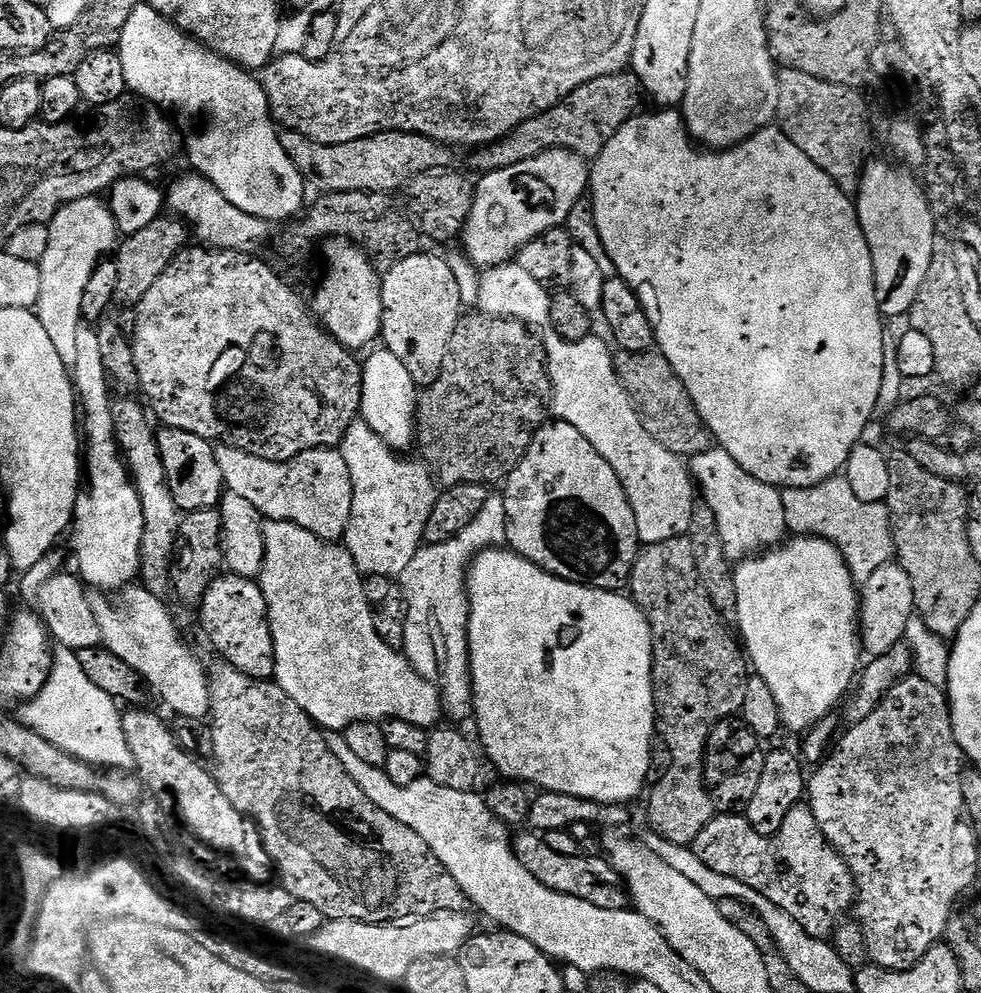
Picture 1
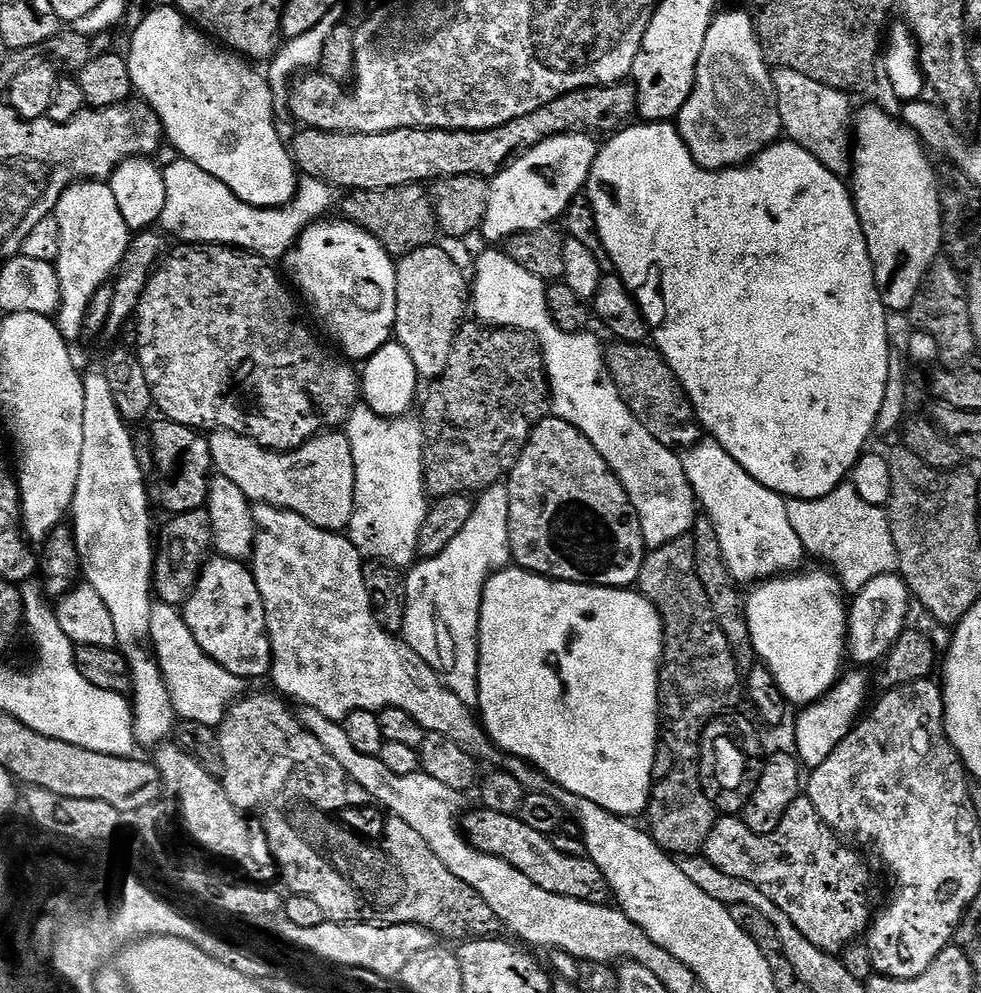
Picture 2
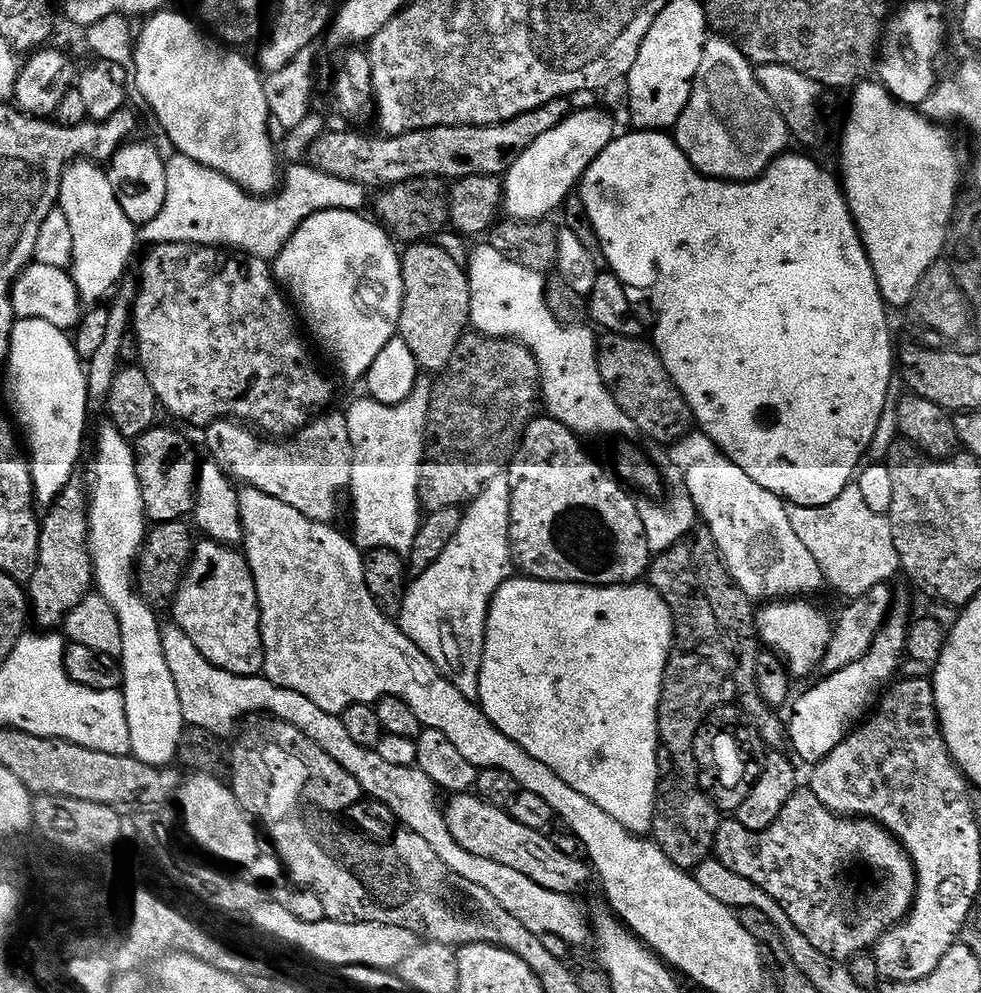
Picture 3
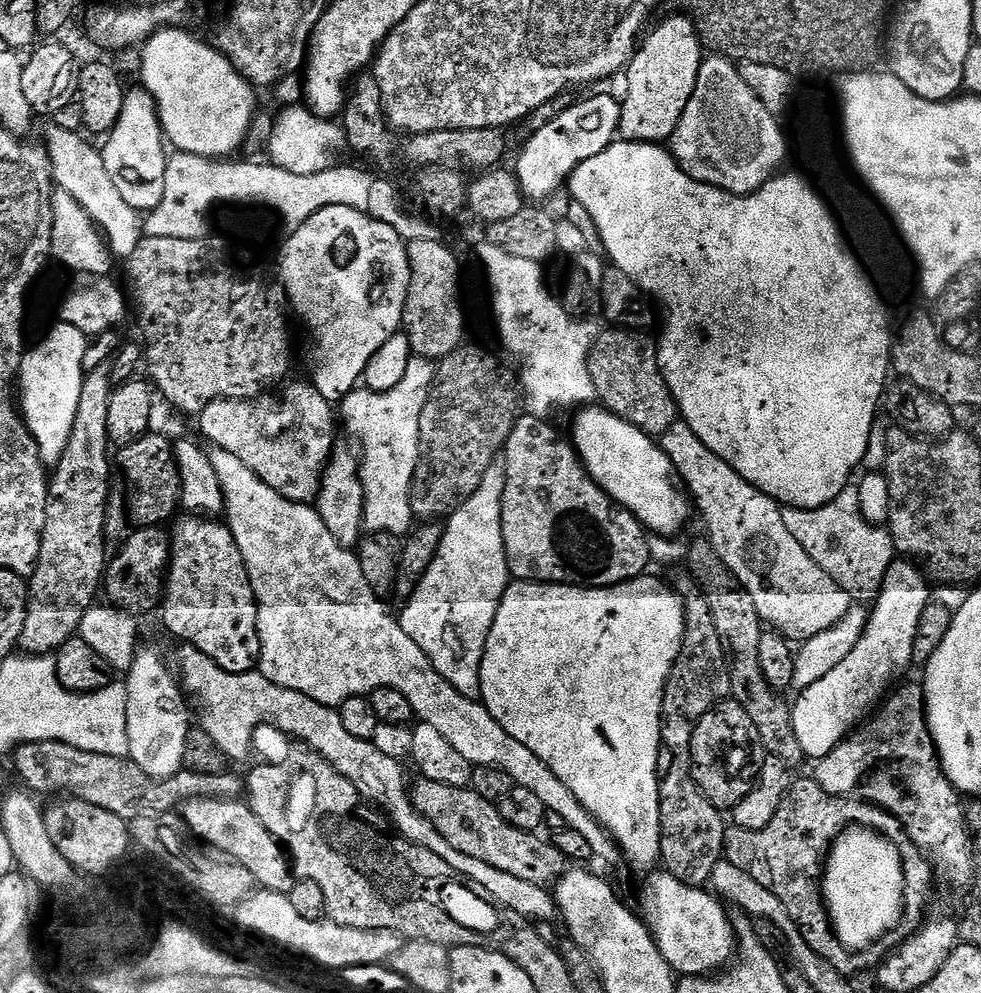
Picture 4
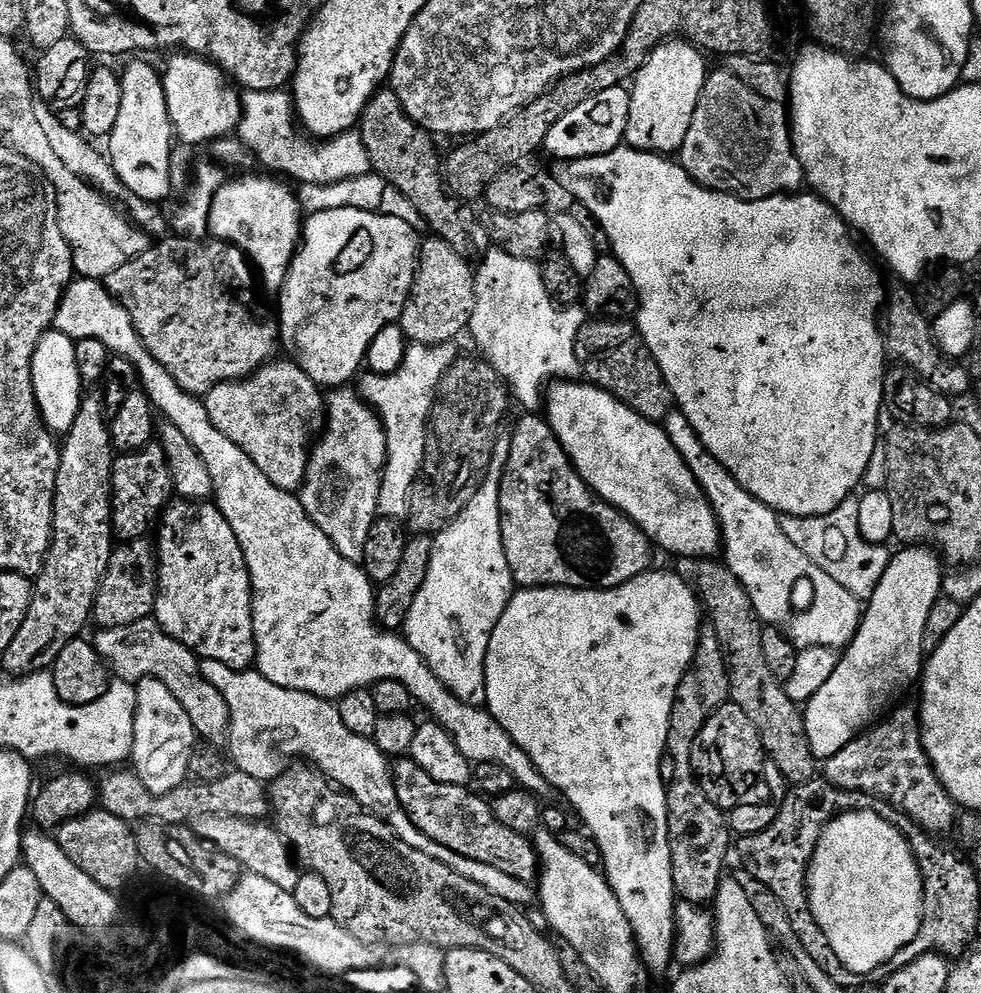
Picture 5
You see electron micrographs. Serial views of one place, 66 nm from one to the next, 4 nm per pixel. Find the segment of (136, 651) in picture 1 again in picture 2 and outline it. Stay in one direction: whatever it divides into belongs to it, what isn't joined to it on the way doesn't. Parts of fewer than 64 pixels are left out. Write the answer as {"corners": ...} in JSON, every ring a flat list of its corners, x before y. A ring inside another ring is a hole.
{"corners":[[153,603,148,619,148,634,153,648,151,651,160,665,177,717,181,721,202,722,202,726,211,728,219,726,229,708,245,695,246,681,218,666,218,662,210,659,202,646,194,642,194,634,190,634,190,626,186,626,179,607]]}

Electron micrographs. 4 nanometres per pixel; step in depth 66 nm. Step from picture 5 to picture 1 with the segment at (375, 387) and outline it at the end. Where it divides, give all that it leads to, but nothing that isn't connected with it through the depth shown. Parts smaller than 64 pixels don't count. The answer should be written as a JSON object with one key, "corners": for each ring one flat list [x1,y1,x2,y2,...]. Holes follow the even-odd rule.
{"corners":[[363,418,352,423,338,450,346,458,346,466,350,466,352,479,350,523,346,526,342,543,365,577,399,578,424,544,426,522,430,510,436,505,437,481,427,467,421,466,414,473,408,463,396,458,397,449,370,430]]}

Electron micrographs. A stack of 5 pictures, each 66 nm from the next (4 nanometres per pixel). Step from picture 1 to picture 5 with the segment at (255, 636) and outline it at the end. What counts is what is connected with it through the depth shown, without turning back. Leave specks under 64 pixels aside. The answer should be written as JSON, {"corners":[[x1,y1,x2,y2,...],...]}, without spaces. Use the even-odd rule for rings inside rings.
{"corners":[[177,499,169,503,162,513,162,519,158,524,160,537,155,537,154,543,158,553,158,575,156,577,156,611,154,619,160,628,170,638,182,642,182,646,191,648,201,661,213,660,222,662,234,670,243,672,251,669,256,663,256,639,254,638,254,622,252,621,252,583,246,566,246,558,242,554,242,546,238,546,238,538,234,538,234,530,230,522,220,513,219,508,212,502,193,502,191,500]]}

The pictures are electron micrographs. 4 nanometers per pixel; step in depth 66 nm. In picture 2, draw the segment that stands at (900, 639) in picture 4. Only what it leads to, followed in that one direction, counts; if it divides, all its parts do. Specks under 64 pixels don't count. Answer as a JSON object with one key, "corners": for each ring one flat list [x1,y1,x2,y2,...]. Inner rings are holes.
{"corners":[[845,671,840,679,836,681,835,686,828,691,827,696,817,700,815,704,809,704,799,709,800,717,796,720,796,748,794,747,794,752,805,769,811,770,822,766,822,762,826,762,826,758,830,758,830,754,834,754,836,747,852,733,853,728,856,727,862,713,865,711,864,703,868,700,868,684,870,688,870,680,869,677,867,680,860,673,863,671,852,671,856,672]]}

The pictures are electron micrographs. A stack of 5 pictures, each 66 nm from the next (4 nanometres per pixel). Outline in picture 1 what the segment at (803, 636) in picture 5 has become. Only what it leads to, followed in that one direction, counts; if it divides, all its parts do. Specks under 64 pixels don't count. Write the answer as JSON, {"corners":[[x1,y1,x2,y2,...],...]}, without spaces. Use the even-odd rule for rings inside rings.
{"corners":[[714,446,707,452,691,457,690,472,698,485,699,495,700,492,704,495,701,496,703,503,708,504,710,510,714,510,715,530,722,538,724,553,730,562,747,560,785,543,789,531,786,522,786,510,782,506,782,498,780,497,781,489,775,488,773,484,762,482,746,470,742,470,742,466,738,466,734,462,732,455,719,446]]}

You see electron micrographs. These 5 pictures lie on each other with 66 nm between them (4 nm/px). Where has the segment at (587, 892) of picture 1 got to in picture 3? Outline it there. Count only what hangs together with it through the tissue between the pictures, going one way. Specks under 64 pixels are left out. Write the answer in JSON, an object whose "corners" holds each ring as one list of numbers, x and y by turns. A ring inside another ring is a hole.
{"corners":[[456,794,449,800,452,801,443,805,446,826,462,850,478,858,498,862,498,866,518,870,518,874,526,874,530,882,538,882,538,886,563,896,576,894,579,888,586,887,594,880,593,869,585,861,562,854,562,850,558,850,558,846,554,846,545,833,514,822,507,810,490,806,490,802,475,794]]}

